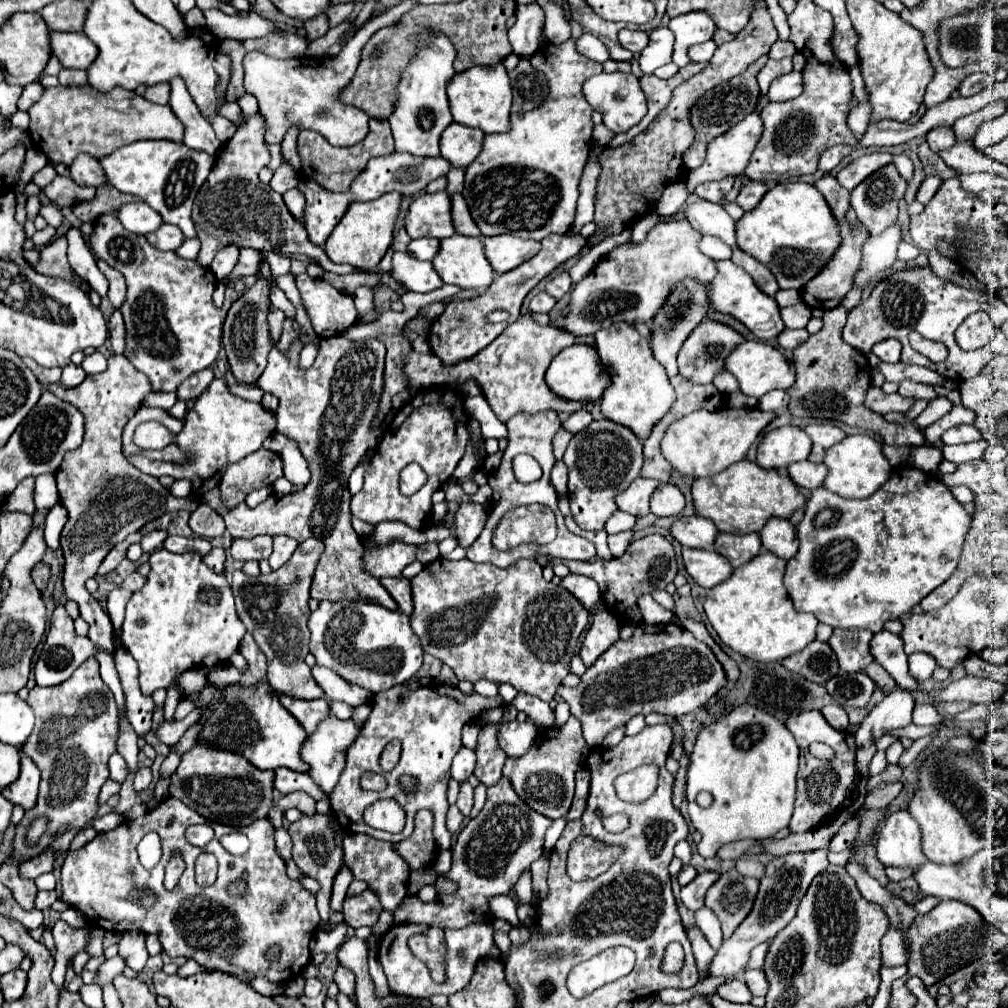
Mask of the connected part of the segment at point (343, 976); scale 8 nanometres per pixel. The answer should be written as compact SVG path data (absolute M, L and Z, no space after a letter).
M339 966L337 972L335 972L335 978L333 978L333 980L337 982L341 994L345 994L345 996L349 996L349 998L355 996L355 976L353 976L351 970Z

